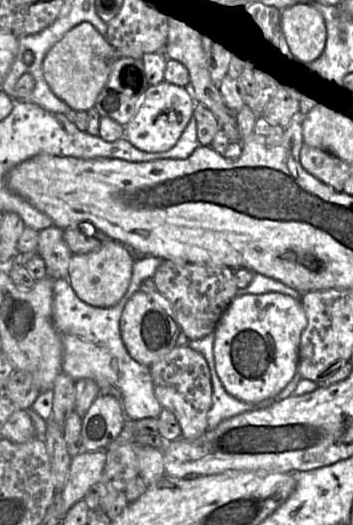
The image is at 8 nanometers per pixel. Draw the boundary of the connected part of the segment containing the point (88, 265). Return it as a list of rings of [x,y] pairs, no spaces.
[[[102,237],[99,249],[71,256],[68,268],[68,281],[74,292],[83,302],[99,308],[116,305],[127,291],[133,272],[135,255],[123,244]]]

